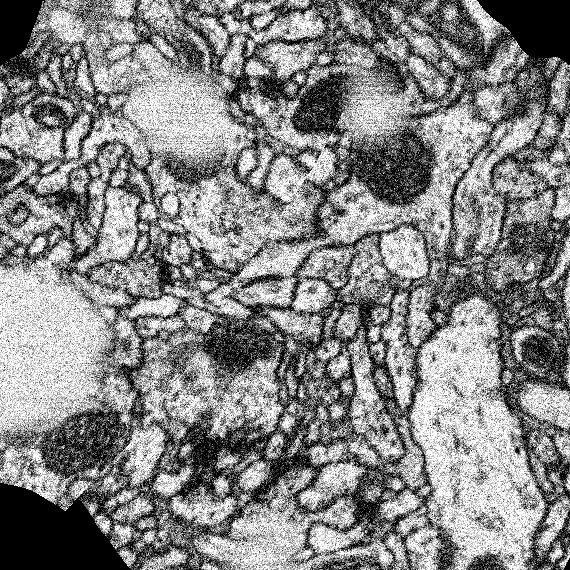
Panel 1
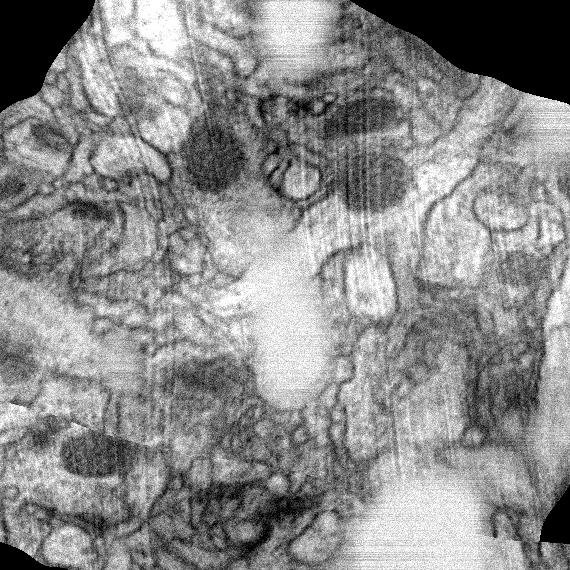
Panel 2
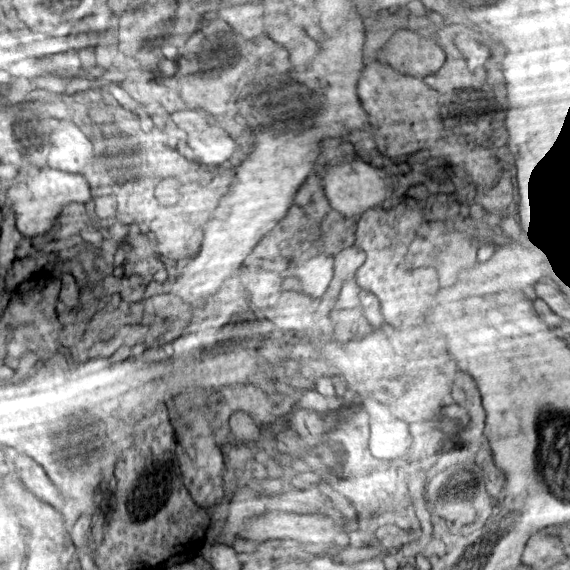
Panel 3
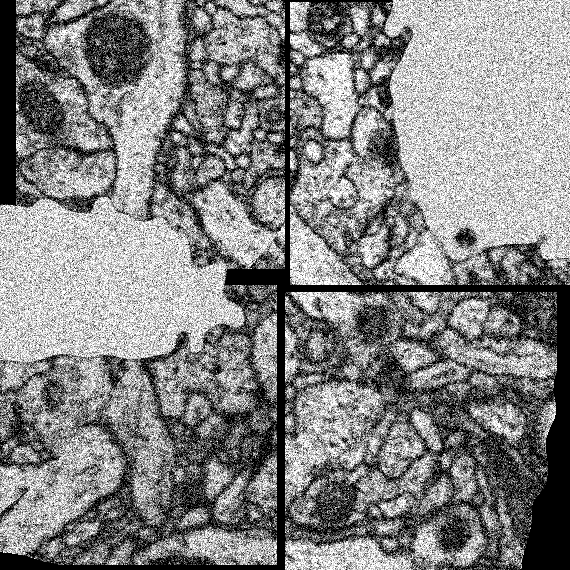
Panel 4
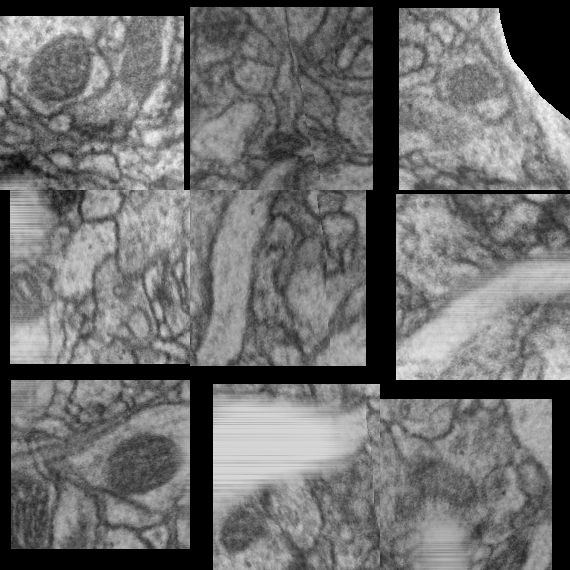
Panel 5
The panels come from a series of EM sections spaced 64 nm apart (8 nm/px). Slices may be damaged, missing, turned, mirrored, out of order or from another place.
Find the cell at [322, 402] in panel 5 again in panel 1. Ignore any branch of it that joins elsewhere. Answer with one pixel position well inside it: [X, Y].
[314, 296]

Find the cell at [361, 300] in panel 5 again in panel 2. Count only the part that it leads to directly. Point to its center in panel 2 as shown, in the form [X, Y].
[328, 398]

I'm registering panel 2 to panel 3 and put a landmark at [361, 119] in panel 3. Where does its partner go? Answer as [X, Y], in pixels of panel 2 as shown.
[413, 229]

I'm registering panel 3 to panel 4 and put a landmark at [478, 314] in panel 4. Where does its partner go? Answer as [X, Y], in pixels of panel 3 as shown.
[245, 13]

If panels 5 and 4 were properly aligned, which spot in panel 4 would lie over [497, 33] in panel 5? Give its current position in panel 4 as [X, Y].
[360, 555]

